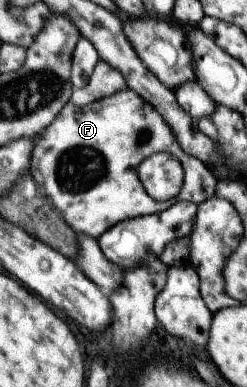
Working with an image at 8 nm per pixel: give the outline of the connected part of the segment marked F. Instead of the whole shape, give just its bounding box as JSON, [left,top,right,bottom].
[28,88,217,240]

